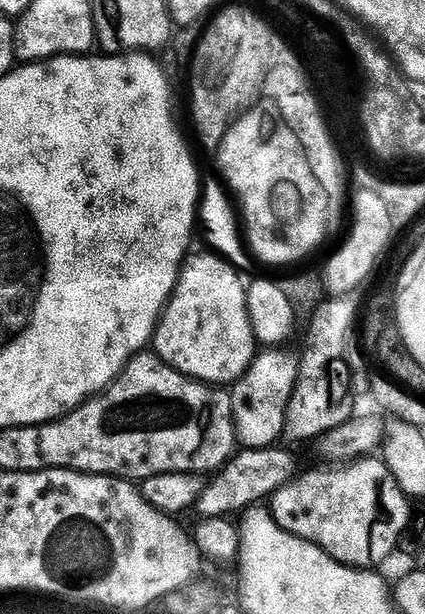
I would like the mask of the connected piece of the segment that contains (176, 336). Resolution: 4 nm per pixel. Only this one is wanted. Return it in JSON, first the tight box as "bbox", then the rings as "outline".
{"bbox":[151,253,259,384],"outline":[[[194,253],[182,265],[177,287],[153,331],[151,346],[164,362],[188,378],[206,384],[233,384],[249,371],[259,343],[253,336],[242,275],[224,257],[210,253]]]}

